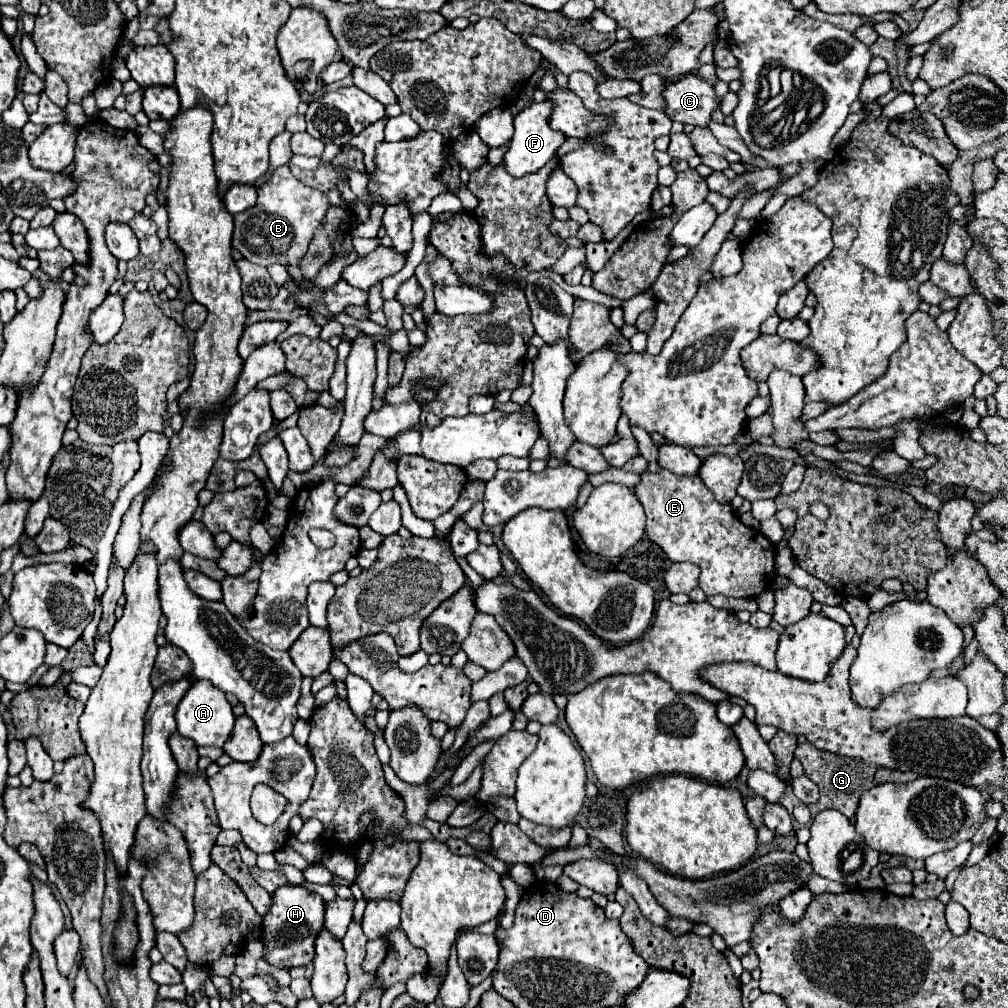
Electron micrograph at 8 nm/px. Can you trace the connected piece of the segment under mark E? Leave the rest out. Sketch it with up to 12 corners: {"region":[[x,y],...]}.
{"region":[[644,472],[646,536],[702,568],[706,596],[756,598],[774,544],[698,476]]}

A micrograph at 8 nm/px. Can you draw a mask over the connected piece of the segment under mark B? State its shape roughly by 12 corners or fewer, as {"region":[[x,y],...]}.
{"region":[[290,166],[234,216],[232,246],[252,264],[306,254],[328,198]]}

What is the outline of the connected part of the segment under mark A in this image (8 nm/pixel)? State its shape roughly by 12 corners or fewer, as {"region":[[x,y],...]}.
{"region":[[192,680],[176,710],[178,732],[222,748],[232,704],[208,680]]}

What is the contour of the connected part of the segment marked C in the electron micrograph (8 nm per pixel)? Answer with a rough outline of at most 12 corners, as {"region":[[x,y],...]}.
{"region":[[698,74],[664,90],[666,114],[706,126],[720,108],[714,86]]}

